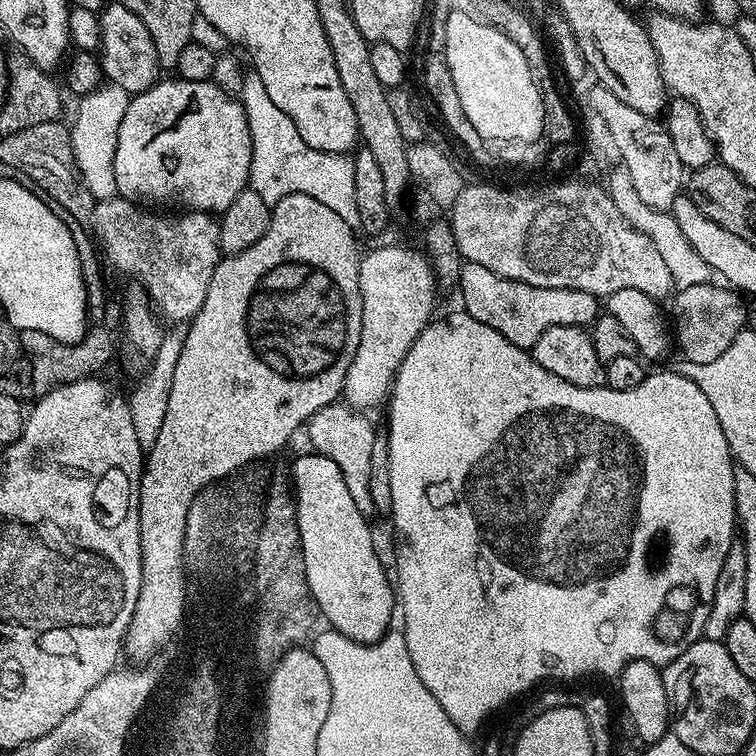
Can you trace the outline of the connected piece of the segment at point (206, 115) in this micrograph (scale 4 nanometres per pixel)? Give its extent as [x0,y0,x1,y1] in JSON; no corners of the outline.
[114,78,252,214]

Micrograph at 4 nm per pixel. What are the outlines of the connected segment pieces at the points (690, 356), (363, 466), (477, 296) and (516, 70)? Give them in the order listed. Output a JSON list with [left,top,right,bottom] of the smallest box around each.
[[674,281,746,365],[306,402,378,517],[459,263,602,350],[445,11,546,140]]

